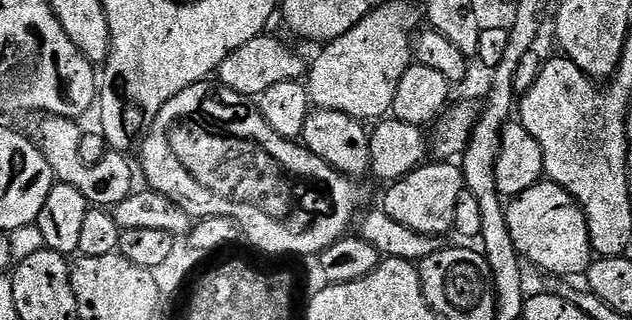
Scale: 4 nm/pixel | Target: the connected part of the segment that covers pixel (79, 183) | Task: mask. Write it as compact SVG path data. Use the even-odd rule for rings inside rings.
M39 115L25 120L25 134L30 136L30 140L44 153L44 161L48 161L48 169L52 169L55 180L64 185L72 185L72 189L80 189L84 197L95 208L112 209L124 201L124 197L134 194L136 184L136 167L129 163L127 156L123 152L113 149L107 150L107 155L103 159L98 159L95 163L86 163L82 156L82 123L77 119L60 117L59 115Z

